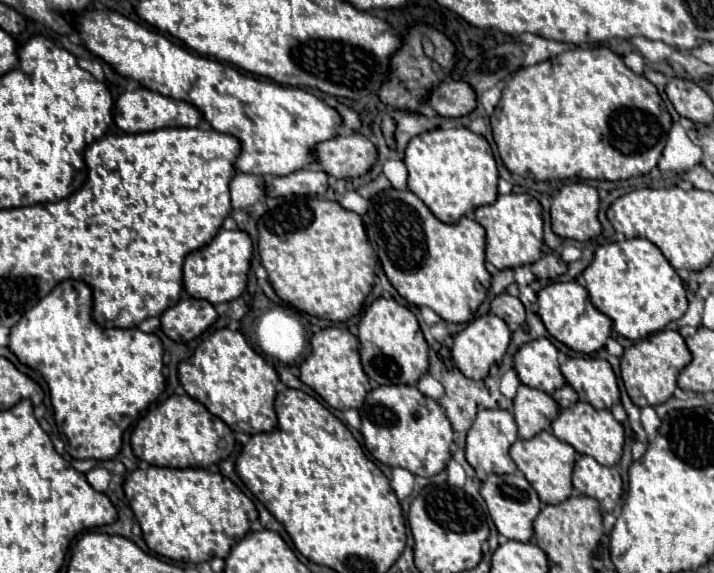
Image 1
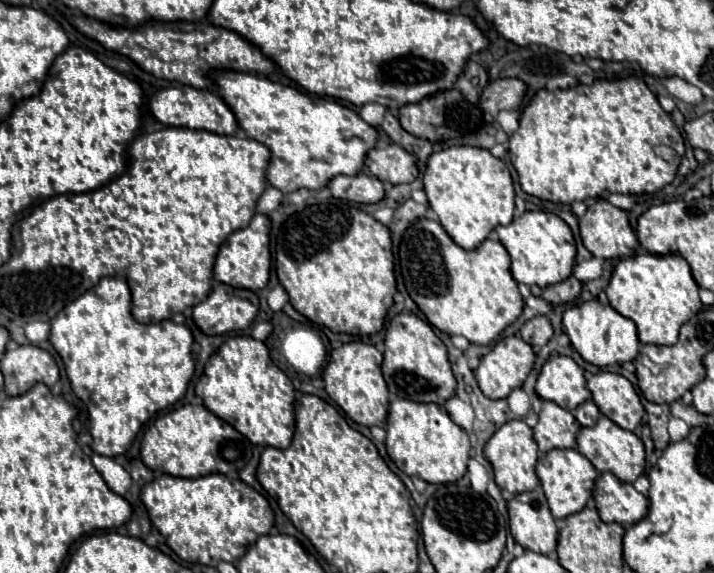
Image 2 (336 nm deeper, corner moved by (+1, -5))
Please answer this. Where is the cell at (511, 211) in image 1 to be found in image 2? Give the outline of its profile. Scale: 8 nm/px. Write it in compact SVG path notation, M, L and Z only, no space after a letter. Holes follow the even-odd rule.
M526 211L516 217L510 225L496 227L502 245L512 257L512 275L518 283L550 287L566 281L572 275L576 263L576 241L572 229L554 213Z

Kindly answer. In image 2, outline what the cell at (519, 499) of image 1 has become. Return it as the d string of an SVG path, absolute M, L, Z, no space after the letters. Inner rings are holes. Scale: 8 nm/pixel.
M538 487L508 501L510 531L524 549L536 553L552 553L558 543L558 527L548 509L544 491Z

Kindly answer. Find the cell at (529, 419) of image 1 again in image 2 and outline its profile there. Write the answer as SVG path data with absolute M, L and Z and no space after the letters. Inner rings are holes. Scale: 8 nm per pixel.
M544 401L540 411L540 421L534 427L534 439L542 453L552 449L572 449L576 447L576 435L582 425L568 411L552 401Z

